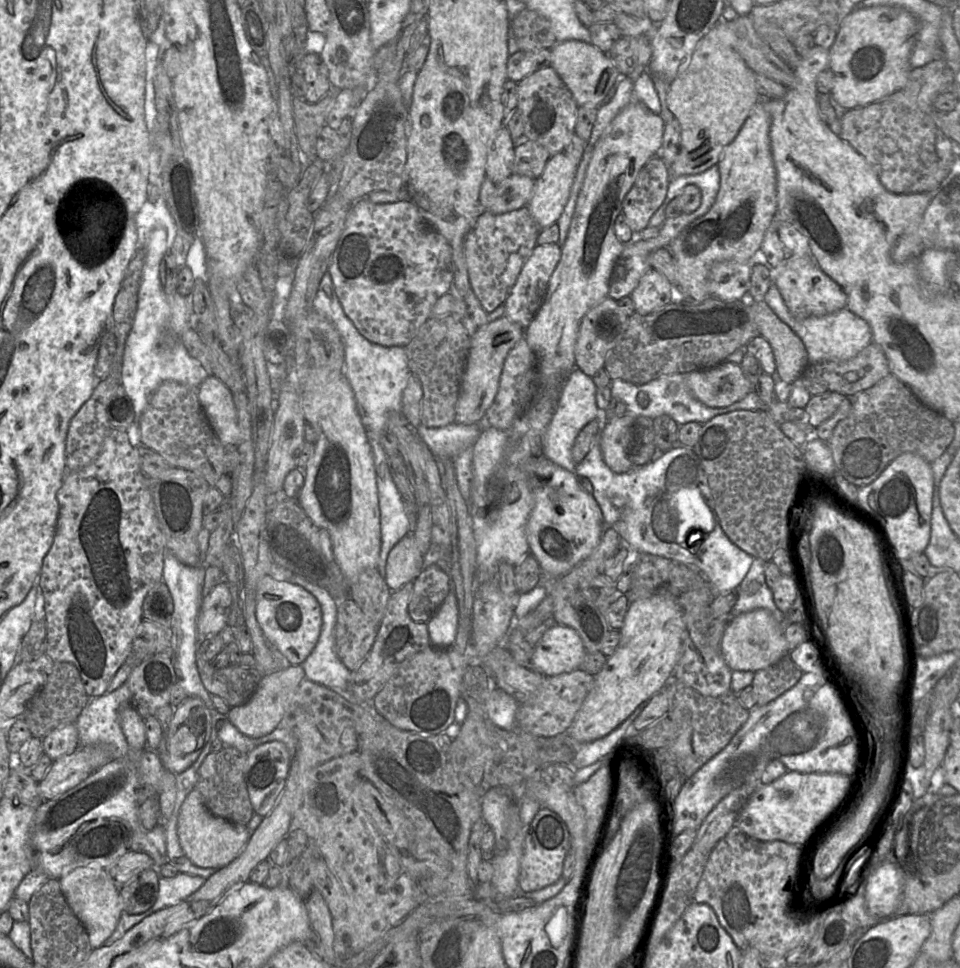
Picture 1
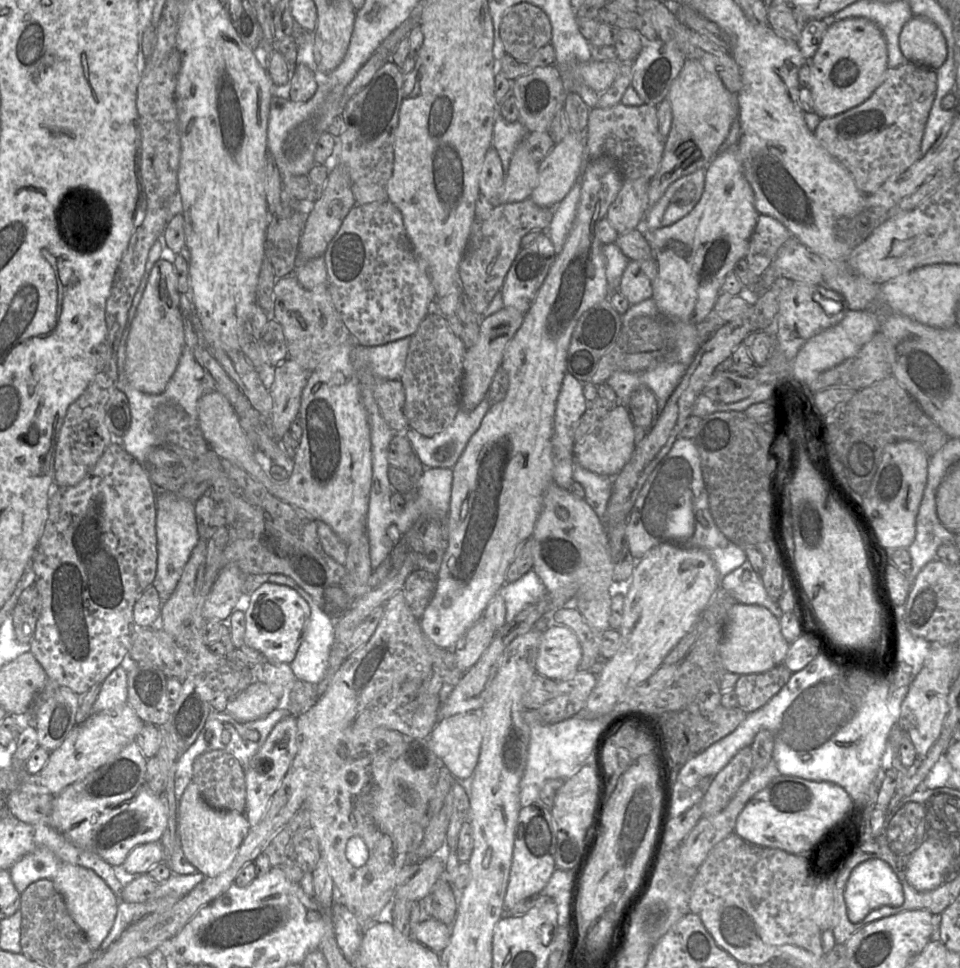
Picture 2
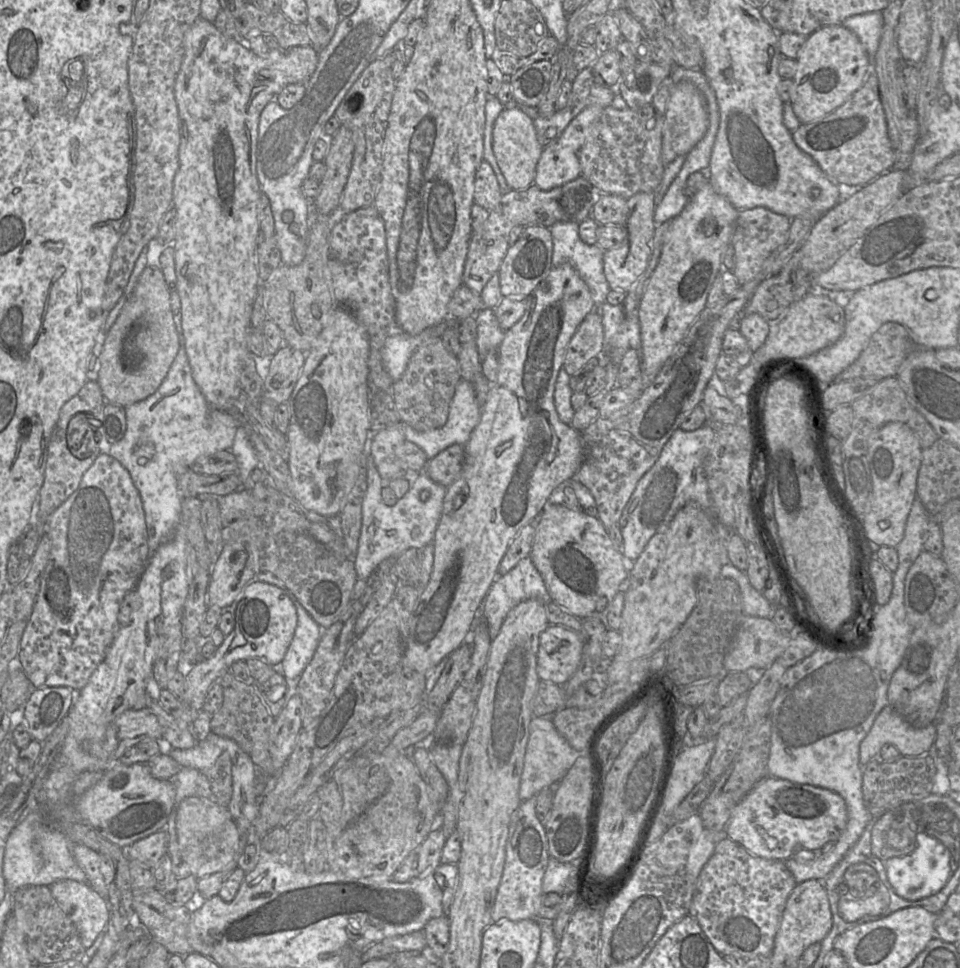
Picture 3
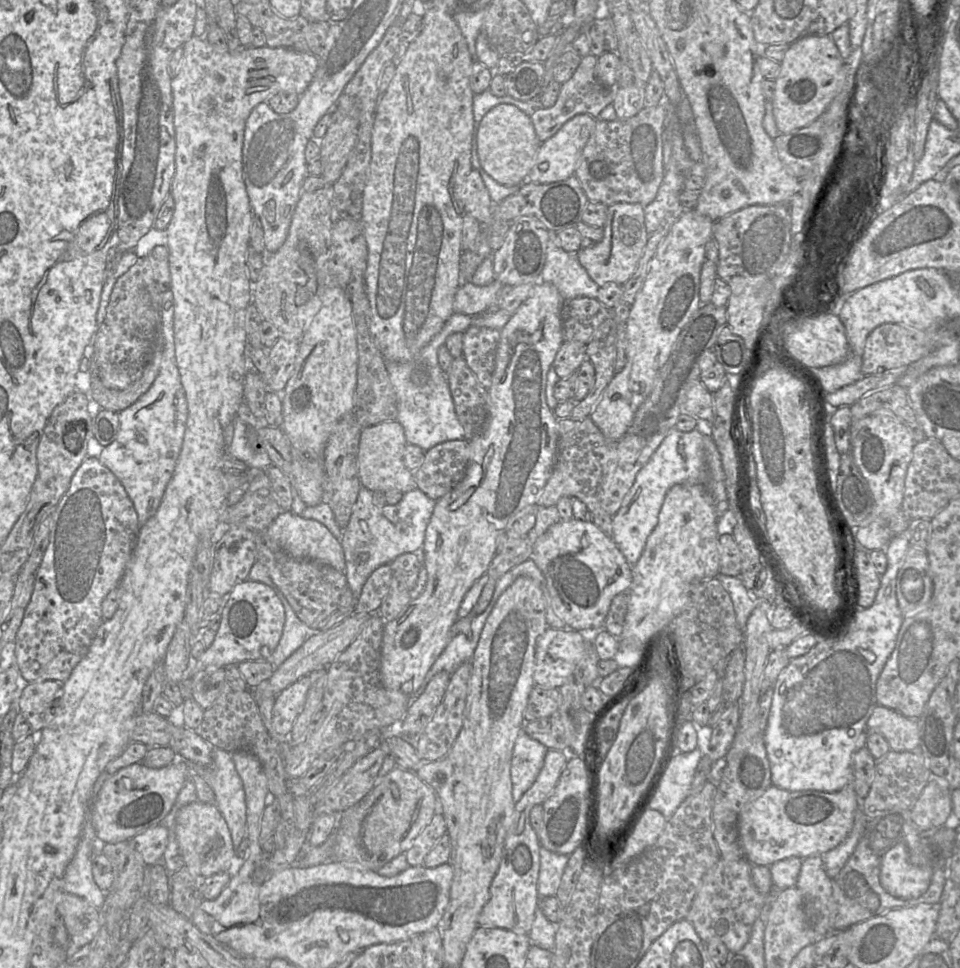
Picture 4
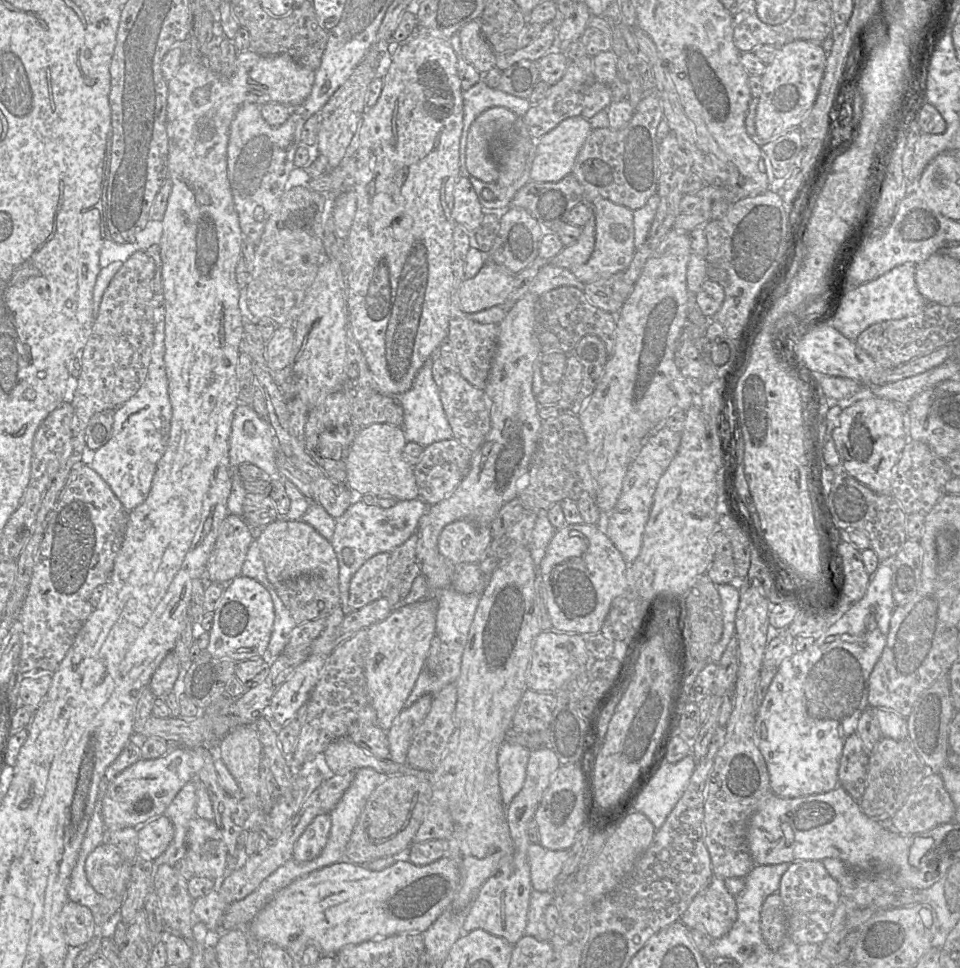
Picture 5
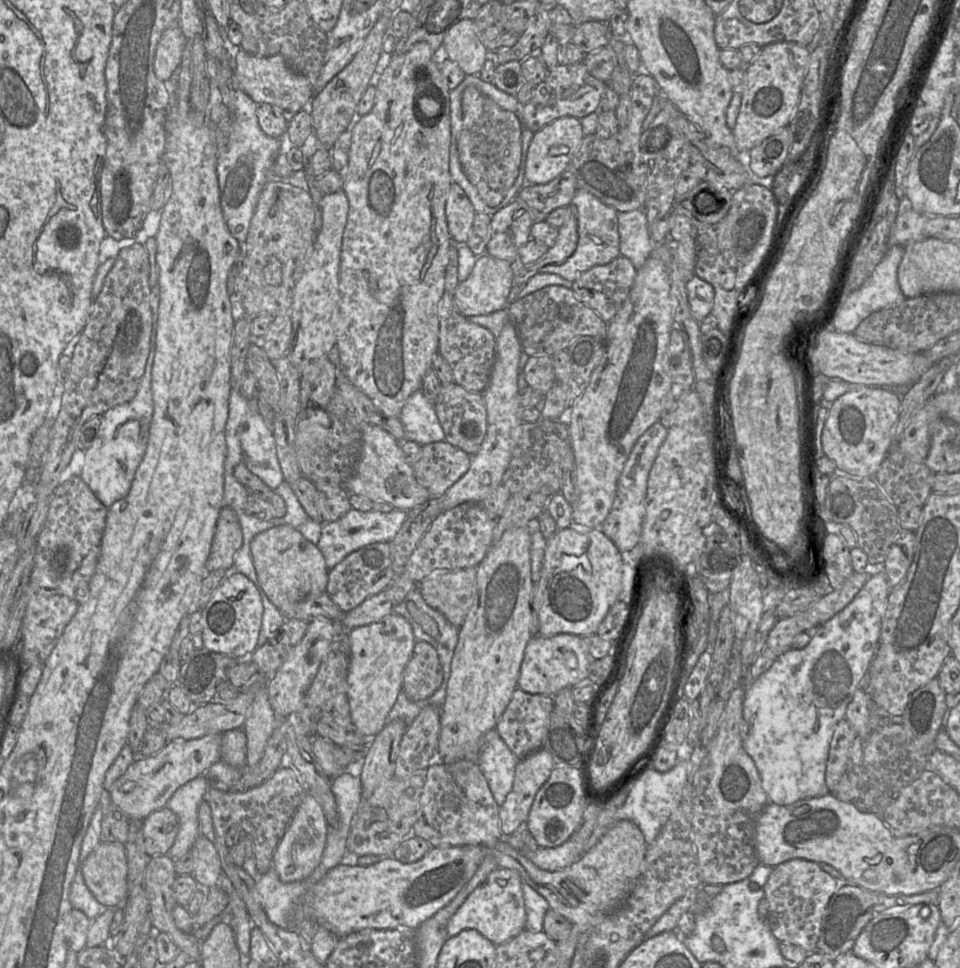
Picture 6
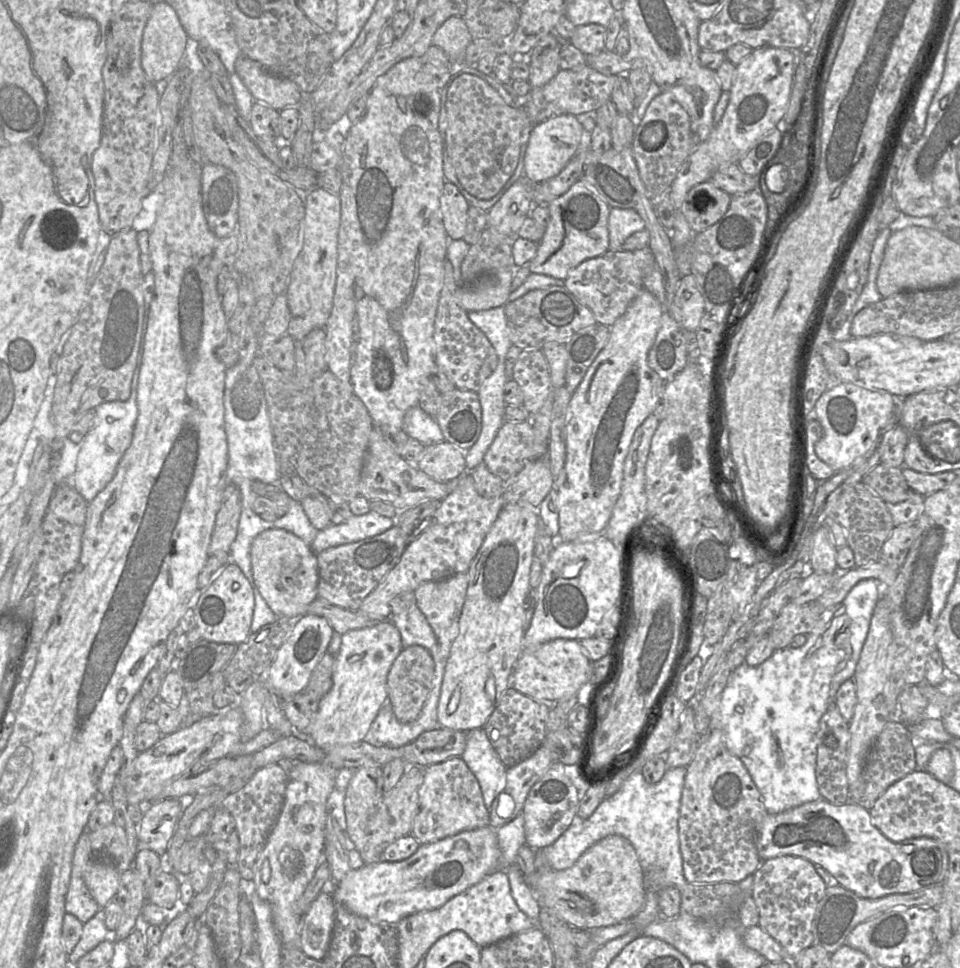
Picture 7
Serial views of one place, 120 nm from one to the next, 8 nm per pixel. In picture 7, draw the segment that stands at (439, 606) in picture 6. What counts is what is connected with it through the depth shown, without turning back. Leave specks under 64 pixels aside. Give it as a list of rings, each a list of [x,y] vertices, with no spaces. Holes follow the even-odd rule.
[[[456,573],[440,581],[424,582],[414,591],[416,606],[431,626],[442,656],[448,659],[450,648],[459,633],[459,620],[468,588],[468,573]]]

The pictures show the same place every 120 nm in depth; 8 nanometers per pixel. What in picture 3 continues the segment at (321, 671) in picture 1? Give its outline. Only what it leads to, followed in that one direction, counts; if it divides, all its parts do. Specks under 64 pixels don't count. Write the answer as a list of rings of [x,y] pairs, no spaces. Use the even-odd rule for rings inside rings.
[[[260,571],[256,577],[258,581],[266,582],[280,588],[296,607],[298,616],[297,627],[280,664],[286,678],[298,679],[311,662],[322,637],[322,632],[325,629],[311,617],[282,580],[268,571]]]

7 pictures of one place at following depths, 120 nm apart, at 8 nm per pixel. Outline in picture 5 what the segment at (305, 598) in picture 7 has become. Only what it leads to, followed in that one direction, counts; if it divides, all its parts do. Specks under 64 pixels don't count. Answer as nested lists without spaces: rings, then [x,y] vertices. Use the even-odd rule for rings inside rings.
[[[275,520],[257,539],[267,577],[273,586],[298,576],[318,576],[338,582],[339,564],[331,542],[302,520]]]

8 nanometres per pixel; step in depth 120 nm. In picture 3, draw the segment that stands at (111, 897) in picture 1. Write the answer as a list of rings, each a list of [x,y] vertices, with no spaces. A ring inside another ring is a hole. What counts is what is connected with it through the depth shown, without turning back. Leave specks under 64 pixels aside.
[[[59,880],[51,884],[52,896],[76,926],[81,943],[89,948],[110,918],[105,900],[87,883]]]

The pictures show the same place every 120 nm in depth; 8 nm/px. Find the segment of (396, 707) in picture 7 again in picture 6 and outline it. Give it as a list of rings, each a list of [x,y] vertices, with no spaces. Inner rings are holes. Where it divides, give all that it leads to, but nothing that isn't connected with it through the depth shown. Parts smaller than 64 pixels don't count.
[[[425,641],[416,642],[410,660],[403,671],[402,692],[411,701],[430,698],[442,683],[442,666],[435,648]]]

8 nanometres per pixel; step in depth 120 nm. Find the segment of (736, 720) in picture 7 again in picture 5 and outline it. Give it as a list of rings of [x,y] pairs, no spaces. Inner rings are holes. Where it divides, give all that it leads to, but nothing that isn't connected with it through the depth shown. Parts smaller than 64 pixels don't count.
[[[894,556],[880,561],[865,596],[808,649],[795,652],[777,668],[768,691],[757,709],[756,744],[769,773],[771,792],[783,798],[827,793],[839,785],[838,770],[846,739],[856,733],[861,714],[869,707],[869,678],[887,642],[896,603],[892,594]]]

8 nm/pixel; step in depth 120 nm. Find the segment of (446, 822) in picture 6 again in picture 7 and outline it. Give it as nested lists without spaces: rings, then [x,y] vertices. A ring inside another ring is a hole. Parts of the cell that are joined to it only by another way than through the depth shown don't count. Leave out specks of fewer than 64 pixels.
[[[461,757],[425,767],[411,835],[420,844],[433,843],[460,832],[489,825],[489,809],[485,806],[480,785]]]

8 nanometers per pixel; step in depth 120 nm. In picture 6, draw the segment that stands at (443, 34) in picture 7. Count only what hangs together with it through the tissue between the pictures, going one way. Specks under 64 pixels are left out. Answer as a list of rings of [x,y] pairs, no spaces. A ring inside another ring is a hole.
[[[475,19],[453,25],[443,40],[448,59],[456,62],[466,75],[480,73],[490,51],[481,41]]]

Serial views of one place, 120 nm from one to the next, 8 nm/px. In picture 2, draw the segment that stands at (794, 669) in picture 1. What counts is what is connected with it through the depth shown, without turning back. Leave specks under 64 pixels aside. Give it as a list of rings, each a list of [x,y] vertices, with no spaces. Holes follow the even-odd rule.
[[[780,664],[766,672],[740,675],[733,691],[746,714],[763,707],[789,681],[792,672]]]

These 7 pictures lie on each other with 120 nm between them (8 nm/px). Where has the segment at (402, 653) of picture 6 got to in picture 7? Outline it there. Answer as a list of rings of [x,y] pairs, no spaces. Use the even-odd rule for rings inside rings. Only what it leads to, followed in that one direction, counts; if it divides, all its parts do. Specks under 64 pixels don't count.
[[[391,620],[343,634],[332,688],[321,699],[314,719],[302,733],[307,733],[322,749],[361,742],[381,707],[388,702],[387,675],[403,649],[400,632]]]

